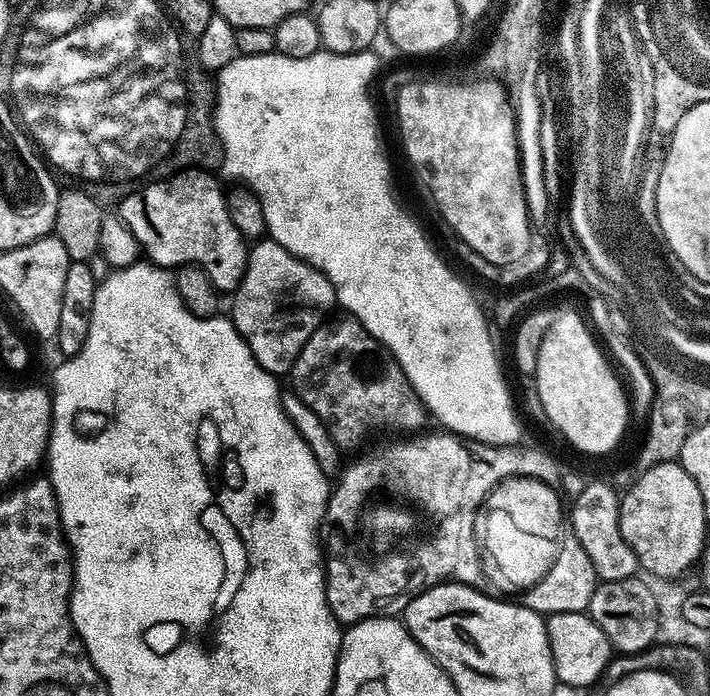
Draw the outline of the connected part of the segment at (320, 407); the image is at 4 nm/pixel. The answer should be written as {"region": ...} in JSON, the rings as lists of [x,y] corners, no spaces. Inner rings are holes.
{"region":[[[345,319],[345,324],[340,320],[334,320],[321,324],[318,330],[314,330],[314,334],[310,334],[306,346],[302,346],[298,358],[292,363],[291,391],[295,392],[296,396],[321,419],[334,443],[341,450],[358,447],[371,432],[376,432],[379,428],[408,432],[404,434],[419,433],[423,429],[420,427],[424,424],[426,409],[423,402],[416,397],[415,390],[408,385],[400,363],[390,353],[384,351],[379,342],[368,335],[368,331],[355,320]]]}

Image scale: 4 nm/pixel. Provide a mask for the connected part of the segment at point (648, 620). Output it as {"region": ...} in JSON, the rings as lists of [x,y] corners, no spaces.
{"region":[[[640,578],[597,583],[586,611],[617,653],[635,654],[657,643],[658,599]]]}

